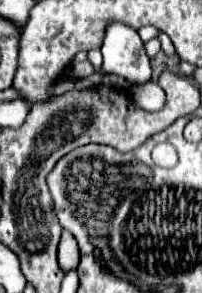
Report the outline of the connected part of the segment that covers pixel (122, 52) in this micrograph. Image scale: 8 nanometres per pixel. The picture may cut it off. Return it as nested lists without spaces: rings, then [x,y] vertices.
[[[119,22],[109,24],[101,52],[103,74],[117,74],[133,86],[151,82],[151,62],[137,30]]]

